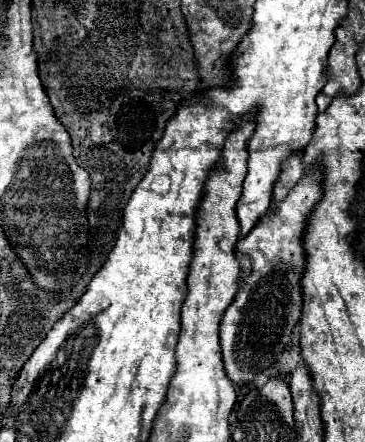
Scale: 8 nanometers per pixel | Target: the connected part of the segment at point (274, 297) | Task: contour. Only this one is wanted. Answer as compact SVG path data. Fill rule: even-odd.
M319 170L307 172L297 182L297 188L293 188L293 192L289 192L289 196L281 204L277 204L277 216L263 216L259 220L259 224L255 224L255 228L245 238L241 238L237 242L237 252L251 256L253 272L241 284L241 290L237 292L233 304L227 308L227 312L221 320L223 362L225 362L227 376L233 384L255 380L257 374L261 374L263 370L271 368L277 362L279 354L291 342L291 330L293 330L293 326L297 324L297 320L301 316L301 286L299 286L299 280L301 280L303 270L305 270L305 254L303 254L301 236L303 236L307 214L317 204L321 194L323 194L321 172Z

